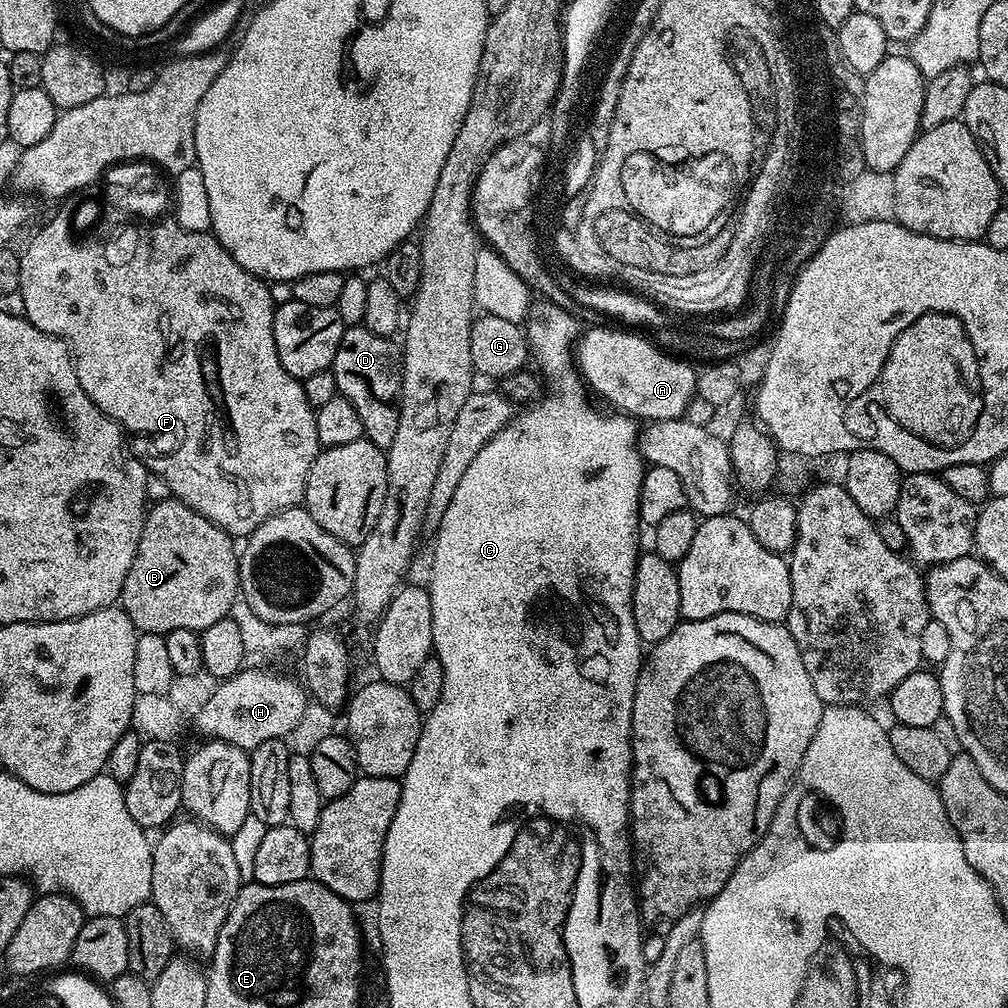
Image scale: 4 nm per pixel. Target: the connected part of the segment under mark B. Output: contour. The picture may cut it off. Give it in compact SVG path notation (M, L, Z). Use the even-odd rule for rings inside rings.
M157 500L147 509L144 517L144 525L142 526L142 534L138 538L138 550L134 554L134 562L130 562L130 574L126 574L126 582L120 591L119 603L122 605L124 612L130 618L130 622L136 627L137 633L153 632L159 636L164 636L170 630L194 630L201 633L204 629L214 626L214 622L225 619L229 615L228 612L232 608L232 603L238 600L241 595L240 591L240 558L238 548L234 545L233 537L227 532L223 532L214 522L210 522L206 518L202 518L202 514L198 514L190 506L183 504L181 500Z

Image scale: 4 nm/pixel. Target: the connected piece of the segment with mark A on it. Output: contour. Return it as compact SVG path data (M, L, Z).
M615 326L606 328L588 328L587 331L577 339L574 345L574 364L584 375L584 380L604 400L613 404L613 409L627 414L633 418L639 418L644 422L653 420L679 420L684 415L686 406L696 395L696 373L695 367L691 368L689 362L684 358L677 358L669 354L663 348L655 348L644 336L635 336L635 331L624 330L619 332Z

